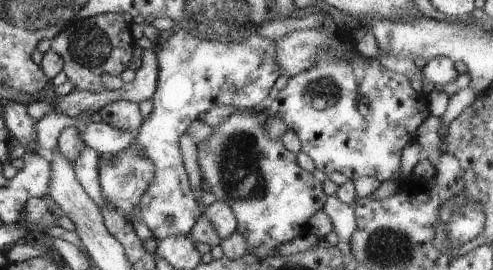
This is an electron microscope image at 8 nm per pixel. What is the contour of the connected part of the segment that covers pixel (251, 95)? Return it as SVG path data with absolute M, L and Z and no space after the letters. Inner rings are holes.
M184 29L167 32L156 45L158 81L152 95L153 111L137 134L138 149L154 163L150 189L134 205L134 215L148 225L158 241L170 235L188 235L202 207L194 199L180 151L180 137L195 119L200 119L215 106L232 105L250 109L274 87L282 69L276 59L276 40L260 34L248 35L243 42L200 39ZM170 221L173 223L170 224Z

